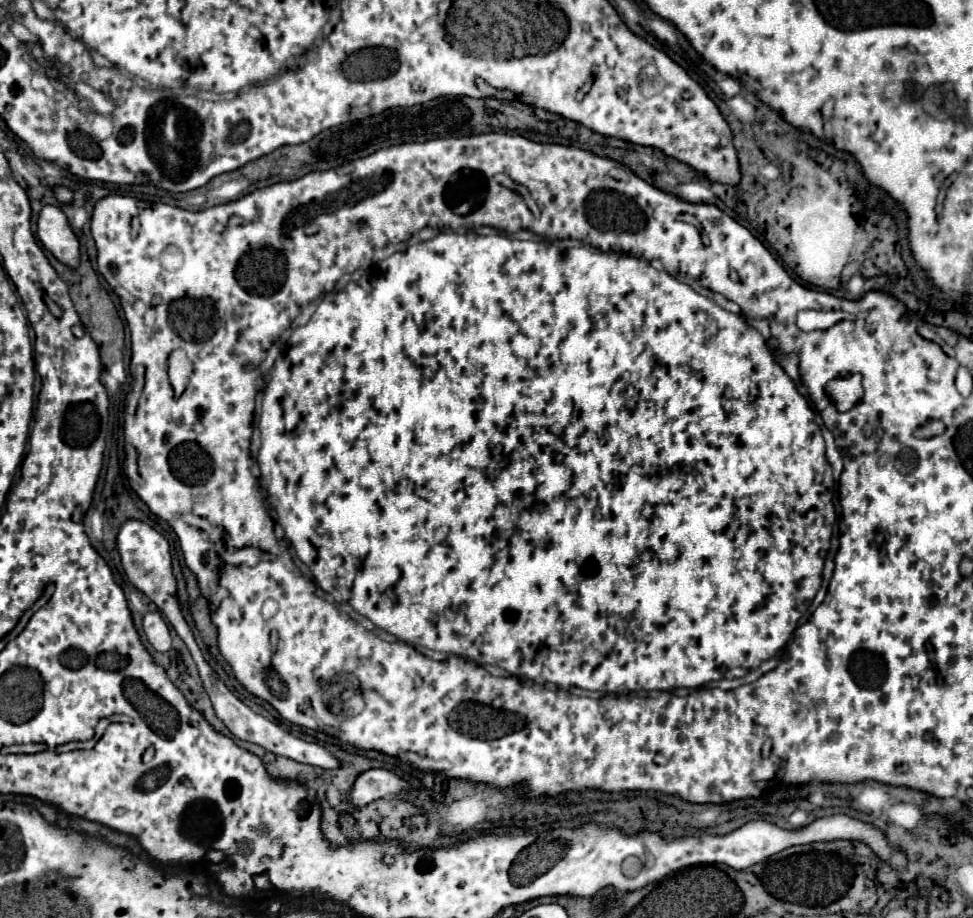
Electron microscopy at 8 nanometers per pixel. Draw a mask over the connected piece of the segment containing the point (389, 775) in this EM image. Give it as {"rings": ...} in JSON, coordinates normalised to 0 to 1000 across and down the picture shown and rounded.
{"rings":[[[380,838],[368,844],[368,849],[364,851],[356,866],[356,875],[360,879],[374,879],[386,870],[407,866],[413,859],[417,859],[417,851],[405,844],[403,840]]]}

